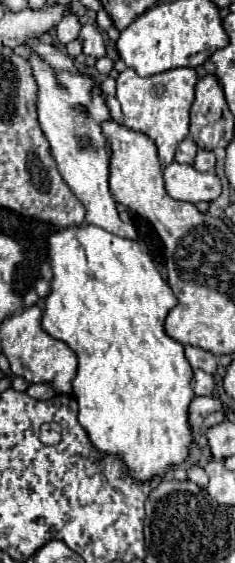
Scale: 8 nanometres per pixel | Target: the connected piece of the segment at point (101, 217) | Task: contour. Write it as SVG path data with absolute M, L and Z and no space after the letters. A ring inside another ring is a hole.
M39 55L29 57L37 85L39 85L39 123L45 133L45 137L51 143L51 153L57 161L59 173L73 191L73 195L83 203L85 207L85 223L103 227L109 233L115 233L125 239L137 239L135 225L125 225L117 213L117 203L111 197L109 191L109 157L111 149L105 145L105 137L101 133L101 123L107 121L109 109L101 95L95 95L95 81L87 77L85 73L71 75L67 71L55 71L49 67ZM65 85L65 89L59 87ZM81 107L87 107L89 117L81 113Z

